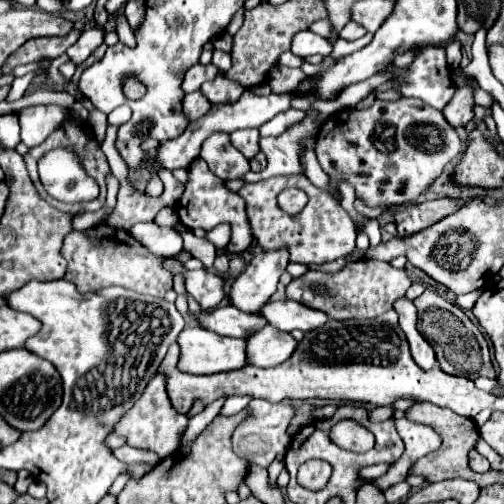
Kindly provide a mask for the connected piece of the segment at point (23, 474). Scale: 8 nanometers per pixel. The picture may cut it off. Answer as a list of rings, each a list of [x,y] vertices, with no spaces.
[[[20,470],[19,472],[14,488],[19,494],[25,494],[30,484],[34,482],[34,477],[27,470]]]

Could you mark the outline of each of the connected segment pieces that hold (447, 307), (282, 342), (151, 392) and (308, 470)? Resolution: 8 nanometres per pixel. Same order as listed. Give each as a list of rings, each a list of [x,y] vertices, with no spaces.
[[[426,290],[422,296],[418,296],[414,300],[416,308],[418,308],[418,332],[432,344],[436,358],[440,362],[440,368],[446,374],[456,374],[456,376],[468,376],[468,378],[476,378],[480,374],[486,374],[488,378],[494,376],[494,368],[490,362],[490,354],[488,354],[488,342],[482,336],[482,332],[472,324],[472,320],[464,314],[462,308],[450,304],[448,300],[444,300],[440,294]]]
[[[266,324],[246,338],[246,360],[250,366],[268,368],[284,362],[294,348],[296,340],[288,332],[280,332]]]
[[[158,374],[156,378],[152,378],[148,382],[144,394],[138,398],[138,402],[120,418],[120,422],[112,430],[112,434],[126,438],[128,446],[140,448],[140,450],[150,450],[150,452],[158,454],[160,458],[168,458],[168,454],[176,452],[176,448],[180,444],[180,436],[188,424],[188,418],[172,408],[164,384],[166,384],[164,376]]]
[[[308,460],[298,470],[298,484],[308,490],[322,490],[332,474],[332,466],[324,460]]]

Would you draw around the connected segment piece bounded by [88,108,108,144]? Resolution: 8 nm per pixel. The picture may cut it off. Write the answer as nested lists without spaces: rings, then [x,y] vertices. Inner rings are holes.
[[[94,108],[94,110],[90,112],[88,122],[90,122],[90,124],[92,124],[92,128],[94,128],[94,136],[96,136],[96,140],[102,144],[102,142],[104,142],[104,136],[106,136],[106,128],[108,128],[106,114]]]

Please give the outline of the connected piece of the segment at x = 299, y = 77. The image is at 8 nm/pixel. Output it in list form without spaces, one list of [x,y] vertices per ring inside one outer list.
[[[282,64],[272,66],[270,74],[268,74],[268,84],[272,88],[272,92],[282,94],[282,92],[292,92],[296,90],[296,86],[306,78],[306,74],[300,68],[288,68]]]

